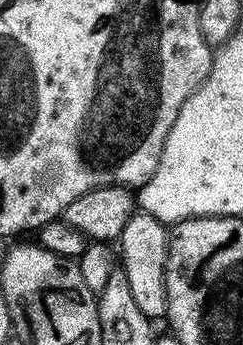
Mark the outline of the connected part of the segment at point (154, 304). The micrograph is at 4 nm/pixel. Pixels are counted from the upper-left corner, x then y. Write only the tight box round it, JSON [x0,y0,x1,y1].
[120,211,171,322]

